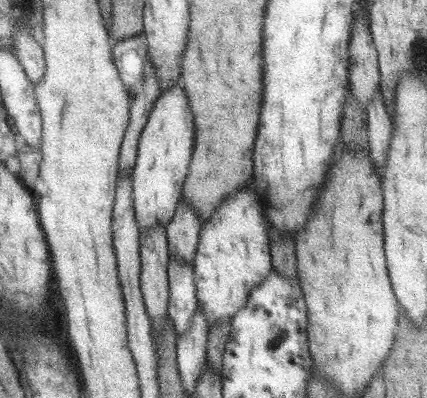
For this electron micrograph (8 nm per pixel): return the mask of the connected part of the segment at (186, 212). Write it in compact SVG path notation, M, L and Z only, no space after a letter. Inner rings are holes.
M181 200L173 219L165 226L170 256L193 262L201 228L199 216Z

